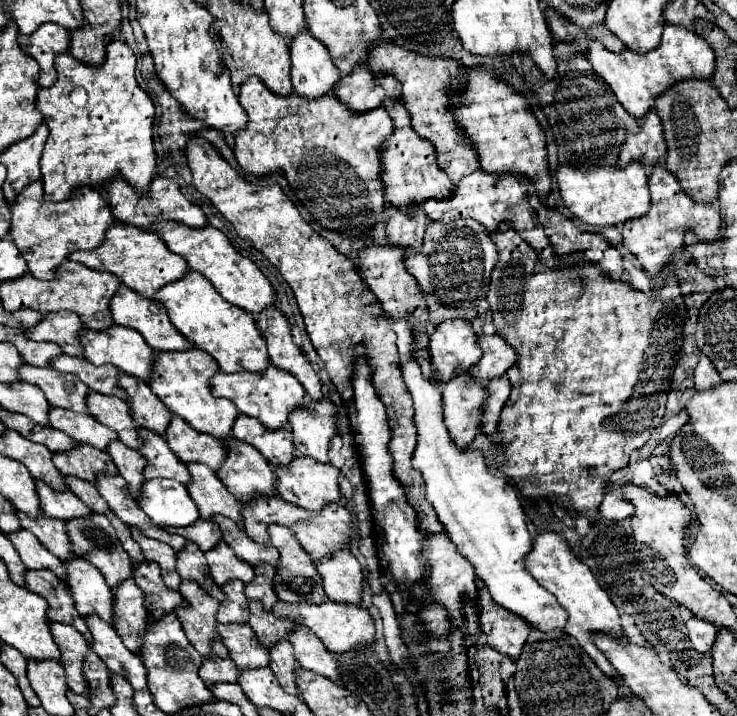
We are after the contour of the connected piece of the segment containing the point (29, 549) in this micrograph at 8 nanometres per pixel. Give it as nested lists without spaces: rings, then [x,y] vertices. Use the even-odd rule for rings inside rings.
[[[24,529],[24,531],[16,533],[16,535],[10,535],[8,539],[16,547],[22,563],[28,569],[48,569],[54,575],[58,575],[58,579],[66,581],[64,563],[58,557],[50,555],[50,551],[46,551],[46,547],[42,547],[42,543],[34,535],[30,535],[30,531]]]

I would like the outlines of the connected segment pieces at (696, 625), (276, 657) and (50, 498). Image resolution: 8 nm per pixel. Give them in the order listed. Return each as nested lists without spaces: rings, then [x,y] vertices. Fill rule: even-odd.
[[[690,615],[690,619],[686,621],[686,629],[688,629],[688,637],[692,641],[692,647],[700,653],[710,651],[714,637],[716,637],[716,627],[708,625],[706,621],[698,619],[696,615]]]
[[[290,641],[276,643],[276,647],[270,649],[270,669],[274,671],[282,689],[296,697],[298,697],[298,683],[296,683],[298,667],[300,665],[294,659],[294,649],[290,647]]]
[[[36,481],[36,491],[40,497],[42,511],[48,517],[68,521],[68,519],[76,519],[82,515],[90,515],[90,509],[72,491],[56,493],[54,489],[46,487],[46,483],[42,483],[42,481]]]

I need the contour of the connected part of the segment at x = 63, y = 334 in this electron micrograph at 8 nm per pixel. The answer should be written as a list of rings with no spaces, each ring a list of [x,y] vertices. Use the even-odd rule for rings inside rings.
[[[58,311],[58,313],[46,313],[38,327],[26,329],[26,335],[34,341],[52,341],[58,343],[66,355],[84,357],[84,347],[80,343],[80,333],[86,327],[82,327],[82,319],[70,311]]]

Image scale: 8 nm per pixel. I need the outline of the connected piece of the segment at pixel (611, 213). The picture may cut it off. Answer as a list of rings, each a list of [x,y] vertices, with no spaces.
[[[558,163],[556,181],[562,201],[572,211],[572,215],[594,227],[606,227],[606,225],[618,225],[628,219],[640,217],[648,211],[650,193],[646,183],[648,179],[646,171],[648,167],[644,163],[628,163],[626,167],[616,163],[616,165],[602,165],[590,169]]]

